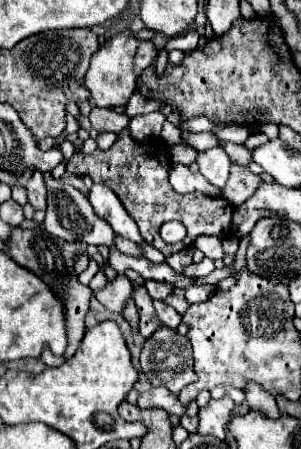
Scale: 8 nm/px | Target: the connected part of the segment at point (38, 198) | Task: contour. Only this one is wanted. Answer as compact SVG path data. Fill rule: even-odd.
M39 171L33 173L33 177L27 181L27 201L35 207L35 209L45 209L45 185L43 185L43 175Z

